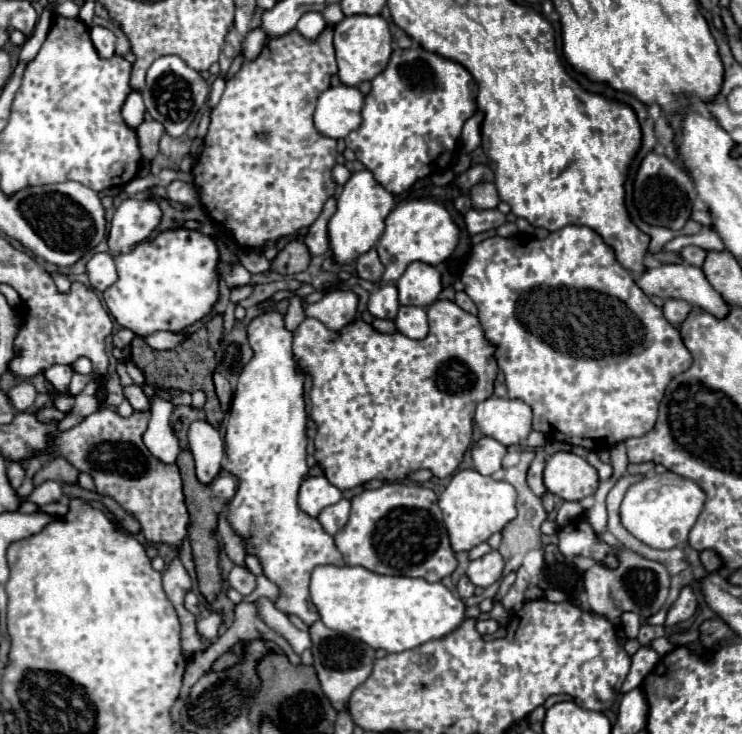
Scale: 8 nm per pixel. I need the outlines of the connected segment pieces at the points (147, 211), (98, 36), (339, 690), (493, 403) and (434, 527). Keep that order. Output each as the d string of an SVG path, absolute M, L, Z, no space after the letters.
M124 199L116 209L110 233L108 233L108 247L110 255L128 253L138 243L142 243L162 219L162 209L156 199Z
M96 25L96 27L90 29L90 37L92 37L92 43L94 43L100 59L110 59L114 55L116 35L110 29Z
M316 621L314 625L310 625L308 631L310 631L310 639L312 639L312 647L310 647L312 657L314 657L312 665L316 669L322 691L330 699L330 703L336 711L344 711L352 691L370 677L372 665L376 661L376 651L370 645L366 645L354 637L328 629L322 621Z
M490 397L476 407L476 425L502 445L520 445L532 431L532 411L520 399Z
M384 483L380 489L362 491L360 495L352 497L350 519L346 527L334 535L334 543L344 555L346 565L360 565L380 575L406 575L426 581L442 581L456 569L456 555L448 541L438 497L432 489L416 483Z

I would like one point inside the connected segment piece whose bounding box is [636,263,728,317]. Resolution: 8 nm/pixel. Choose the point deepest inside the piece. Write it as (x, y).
(679, 281)

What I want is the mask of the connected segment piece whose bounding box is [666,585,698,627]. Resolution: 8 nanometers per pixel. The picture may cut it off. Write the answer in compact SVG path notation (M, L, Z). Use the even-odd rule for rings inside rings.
M686 585L682 587L678 599L668 607L668 615L666 615L666 625L672 627L680 621L686 621L694 615L696 611L696 605L698 605L698 599L696 599L696 593L694 593L694 587L692 585Z

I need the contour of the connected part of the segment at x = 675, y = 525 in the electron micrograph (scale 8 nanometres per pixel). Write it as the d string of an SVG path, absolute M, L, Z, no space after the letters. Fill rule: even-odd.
M666 471L662 475L646 477L632 485L622 501L620 517L622 525L640 541L654 549L674 549L688 541L688 533L694 527L702 507L706 503L706 493L698 483L682 475Z

